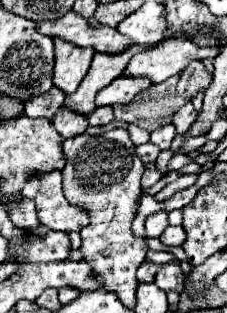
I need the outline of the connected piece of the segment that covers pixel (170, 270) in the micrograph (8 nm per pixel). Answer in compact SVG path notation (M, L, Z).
M167 262L159 266L159 272L155 276L155 284L161 290L173 290L177 294L183 292L183 272L179 268L179 262Z

